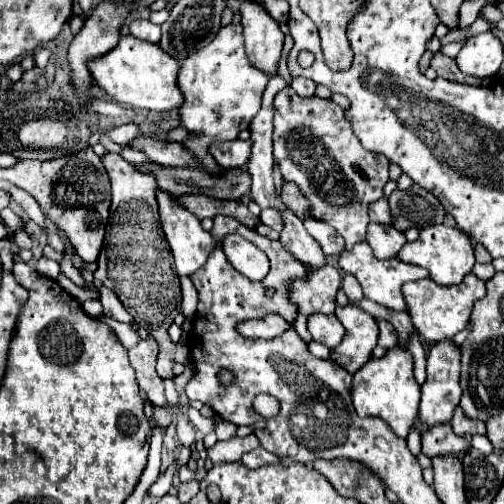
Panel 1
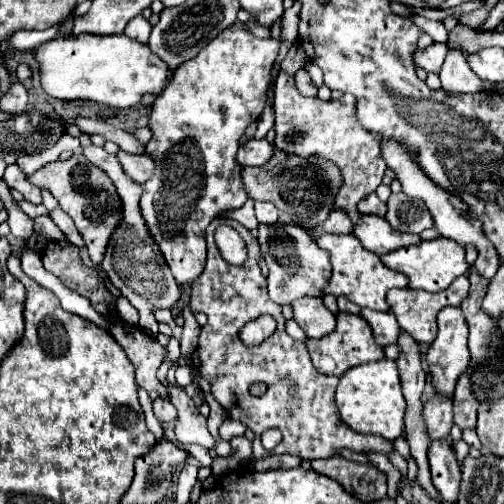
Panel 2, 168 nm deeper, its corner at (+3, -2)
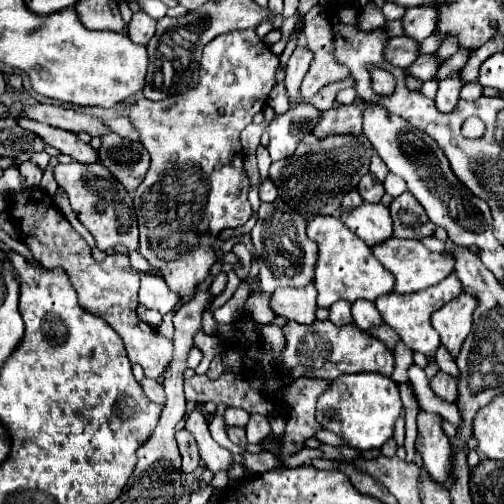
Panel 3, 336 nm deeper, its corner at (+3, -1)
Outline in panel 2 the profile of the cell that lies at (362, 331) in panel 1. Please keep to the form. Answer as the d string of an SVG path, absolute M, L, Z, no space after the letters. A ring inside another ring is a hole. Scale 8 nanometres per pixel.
M339 312L335 332L325 336L325 340L307 342L307 350L311 354L311 360L317 372L327 374L327 376L343 376L353 366L385 358L383 348L375 342L369 324L361 318L361 314L349 314L349 312Z

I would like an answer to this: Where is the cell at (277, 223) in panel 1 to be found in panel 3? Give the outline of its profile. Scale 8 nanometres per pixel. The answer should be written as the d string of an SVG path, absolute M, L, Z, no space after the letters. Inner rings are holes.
M265 179L265 181L261 183L261 187L259 187L259 197L261 197L261 201L273 201L273 199L277 197L277 187L275 187L275 183L273 183L271 179Z

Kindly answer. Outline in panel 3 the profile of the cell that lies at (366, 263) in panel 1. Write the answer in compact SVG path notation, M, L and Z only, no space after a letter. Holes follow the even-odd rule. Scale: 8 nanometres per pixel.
M317 215L317 219L307 223L307 237L319 247L313 279L319 291L317 307L329 307L339 299L349 303L357 299L375 301L379 295L393 291L393 275L389 275L389 271L377 259L373 259L371 247L365 245L365 241L361 241L353 231L349 231L349 227L345 227L337 217Z

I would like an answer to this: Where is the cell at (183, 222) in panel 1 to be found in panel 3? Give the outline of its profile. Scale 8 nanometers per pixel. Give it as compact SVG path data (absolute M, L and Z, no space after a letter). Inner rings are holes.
M233 31L205 45L199 87L176 93L163 101L149 101L143 97L131 105L129 121L151 155L151 167L133 193L141 231L139 253L163 275L169 289L181 297L195 295L197 285L209 275L213 263L217 263L213 243L219 239L219 233L229 227L241 227L251 217L251 205L247 201L249 177L243 169L239 135L251 123L253 115L265 109L277 69L279 59L255 31Z

